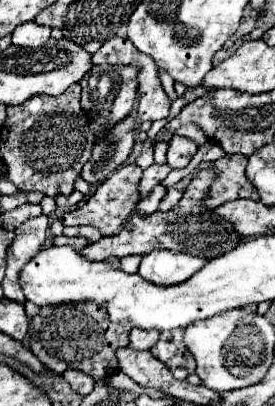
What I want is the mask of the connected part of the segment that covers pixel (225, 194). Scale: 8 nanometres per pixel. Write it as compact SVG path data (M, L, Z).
M235 155L231 159L223 157L213 165L219 169L219 175L209 189L209 197L205 203L207 207L215 209L223 205L225 201L239 199L239 197L257 199L255 187L245 177L245 157L243 155Z

